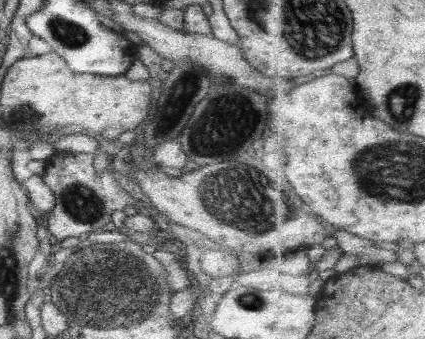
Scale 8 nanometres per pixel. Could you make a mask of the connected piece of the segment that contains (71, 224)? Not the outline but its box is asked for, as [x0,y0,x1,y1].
[41,152,136,246]

